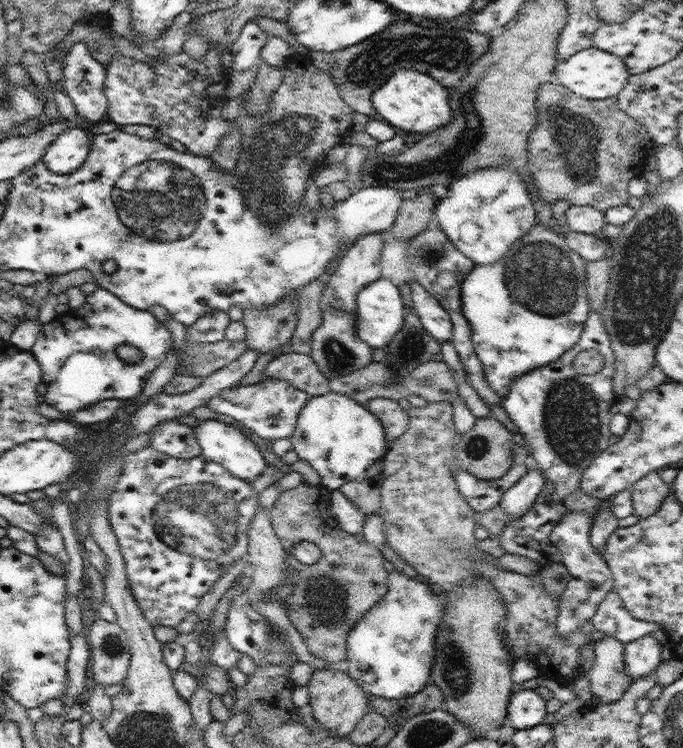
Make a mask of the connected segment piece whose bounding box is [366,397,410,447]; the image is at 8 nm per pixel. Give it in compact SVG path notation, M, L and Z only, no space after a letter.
M378 397L368 401L366 407L384 426L388 447L408 430L409 414L402 410L396 400Z

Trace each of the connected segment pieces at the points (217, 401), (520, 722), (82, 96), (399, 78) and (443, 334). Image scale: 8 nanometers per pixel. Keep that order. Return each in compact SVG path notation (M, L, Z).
M263 374L258 383L221 390L212 399L206 401L206 406L214 412L231 416L246 428L256 432L256 436L271 441L292 436L296 429L298 415L309 397L308 393L284 379L270 379Z
M534 689L515 690L508 703L507 718L517 731L532 728L544 720L546 701L540 691Z
M76 42L72 49L66 54L64 65L62 66L62 78L56 86L61 86L60 91L69 96L76 106L77 114L92 122L100 122L107 112L107 97L103 92L105 84L106 66L97 62L88 51L84 42Z
M397 68L388 81L372 94L372 102L377 117L418 138L448 125L452 119L448 89L439 84L432 76L422 74L418 70L411 70L411 68Z
M412 280L409 282L409 286L414 312L418 314L424 328L438 342L452 342L453 324L444 307L420 283Z

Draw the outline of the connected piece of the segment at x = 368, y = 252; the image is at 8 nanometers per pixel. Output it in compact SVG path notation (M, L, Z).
M382 232L360 236L344 253L336 271L330 275L330 279L323 289L319 304L322 312L322 323L312 336L310 355L315 360L320 372L328 380L346 376L372 362L374 348L360 339L356 330L356 316L358 314L356 300L358 300L357 297L362 288L368 287L368 284L381 277L382 245L384 245Z

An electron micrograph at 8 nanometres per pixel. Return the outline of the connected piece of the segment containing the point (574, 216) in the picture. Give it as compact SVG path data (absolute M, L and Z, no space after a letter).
M569 206L566 210L566 224L576 232L605 237L602 232L607 220L605 213L600 212L597 206Z

